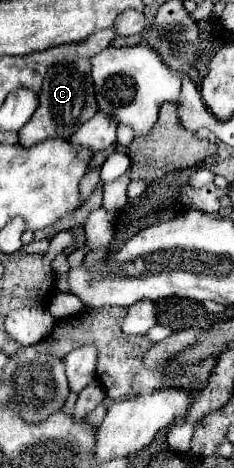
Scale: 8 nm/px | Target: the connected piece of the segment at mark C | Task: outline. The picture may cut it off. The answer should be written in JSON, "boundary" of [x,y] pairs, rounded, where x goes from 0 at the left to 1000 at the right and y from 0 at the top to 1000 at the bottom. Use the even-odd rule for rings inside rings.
{"boundary":[[[333,122],[333,130],[274,130],[274,135],[231,135],[179,177],[179,194],[162,203],[171,224],[145,237],[137,254],[77,280],[85,288],[85,310],[94,314],[137,314],[154,306],[179,306],[214,293],[265,293],[299,297],[308,284],[402,241],[419,237],[419,220],[402,212],[402,173],[385,165],[385,122]]]}

